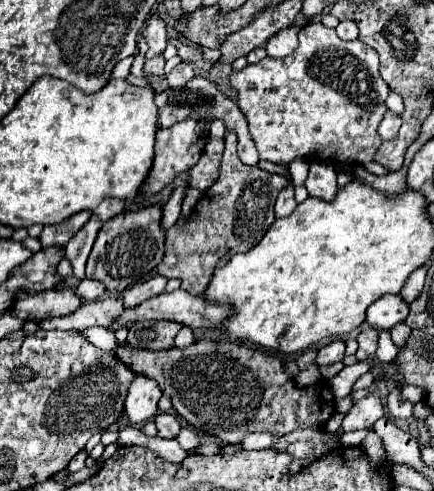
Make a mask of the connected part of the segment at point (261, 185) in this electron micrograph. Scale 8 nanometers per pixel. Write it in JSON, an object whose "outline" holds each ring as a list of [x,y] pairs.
{"outline":[[[227,132],[221,174],[217,182],[203,192],[189,218],[185,218],[181,226],[173,224],[167,230],[167,250],[163,262],[157,266],[157,272],[163,278],[179,278],[181,288],[189,290],[195,296],[203,294],[221,258],[249,252],[259,244],[275,220],[273,204],[285,186],[285,176],[265,172],[257,166],[245,166],[237,156],[237,136],[233,132]]]}

